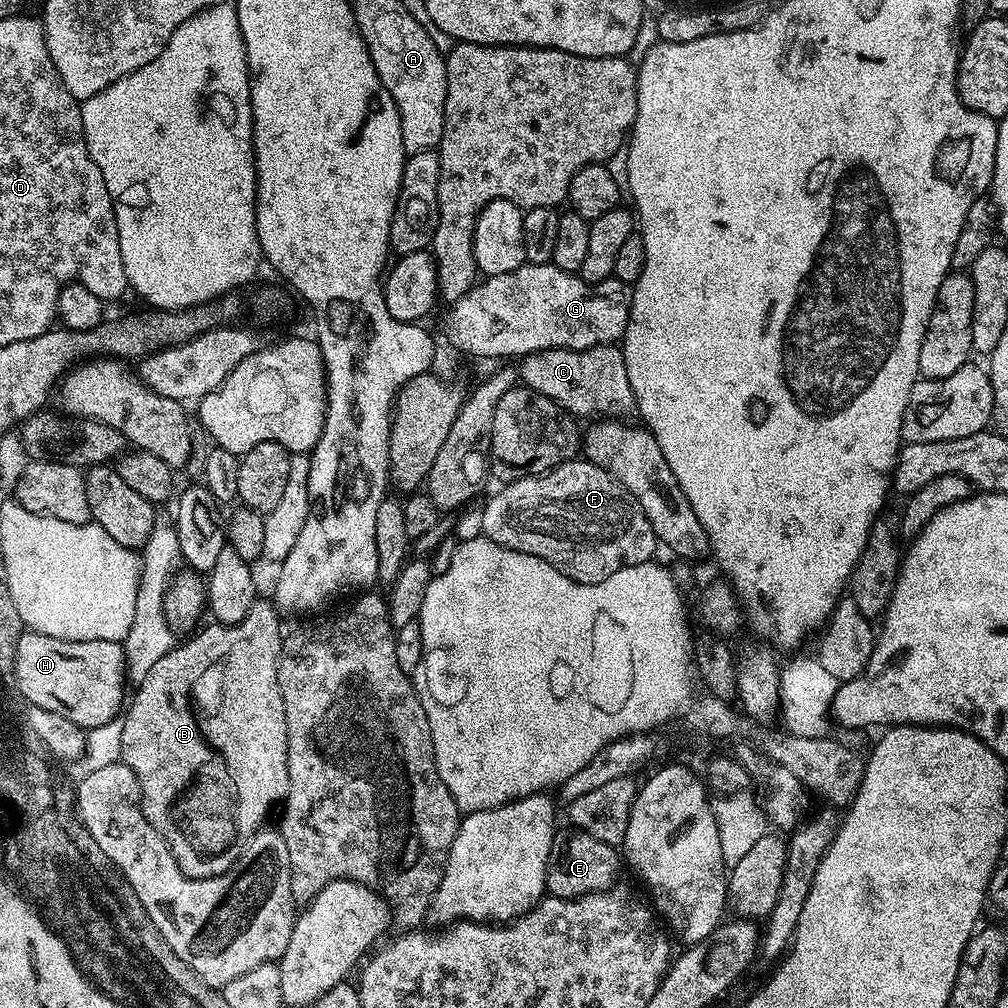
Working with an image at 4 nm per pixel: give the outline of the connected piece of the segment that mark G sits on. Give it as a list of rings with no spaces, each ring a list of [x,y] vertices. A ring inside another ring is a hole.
[[[525,262],[518,270],[510,270],[510,274],[498,274],[481,279],[475,288],[472,288],[465,296],[451,301],[448,313],[444,316],[444,336],[460,352],[469,352],[472,356],[516,356],[523,358],[532,352],[541,352],[551,348],[569,348],[570,350],[586,350],[593,348],[595,344],[616,344],[623,341],[624,331],[628,325],[628,315],[632,305],[632,288],[621,280],[609,278],[598,282],[595,286],[588,284],[579,274],[563,272],[555,264],[529,264]]]

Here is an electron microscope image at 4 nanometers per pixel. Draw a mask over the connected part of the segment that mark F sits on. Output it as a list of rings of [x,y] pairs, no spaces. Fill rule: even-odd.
[[[586,458],[568,460],[565,464],[557,466],[557,468],[551,468],[549,472],[543,472],[541,476],[524,476],[521,480],[505,483],[501,488],[504,489],[501,492],[494,493],[489,498],[488,505],[483,505],[483,535],[494,542],[498,542],[502,546],[506,546],[510,550],[518,550],[522,554],[530,554],[531,556],[537,556],[546,562],[550,562],[550,566],[554,566],[562,574],[566,574],[571,580],[578,581],[579,584],[597,584],[606,578],[610,578],[610,574],[618,574],[618,570],[622,570],[626,566],[647,564],[655,557],[652,555],[655,554],[656,548],[658,549],[658,541],[652,529],[650,518],[646,518],[642,506],[638,506],[635,498],[609,472],[602,470],[596,464],[591,464]]]

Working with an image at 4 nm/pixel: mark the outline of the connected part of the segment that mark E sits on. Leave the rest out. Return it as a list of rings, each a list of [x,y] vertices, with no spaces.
[[[579,830],[557,831],[546,870],[544,883],[547,895],[563,900],[576,900],[579,896],[589,896],[595,892],[604,892],[617,883],[616,875],[622,868],[622,856],[613,845],[598,842],[590,834]]]

